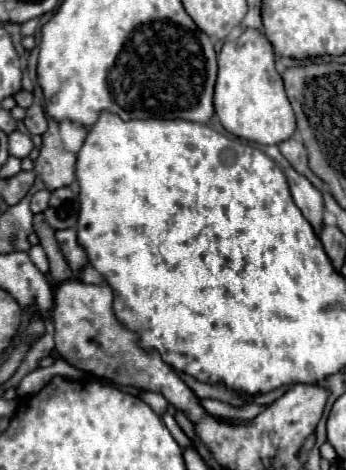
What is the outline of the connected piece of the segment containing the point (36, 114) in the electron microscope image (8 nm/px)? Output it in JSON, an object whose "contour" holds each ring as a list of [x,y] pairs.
{"contour":[[[33,104],[27,108],[27,116],[23,122],[31,134],[43,134],[47,130],[47,118],[39,104]]]}

